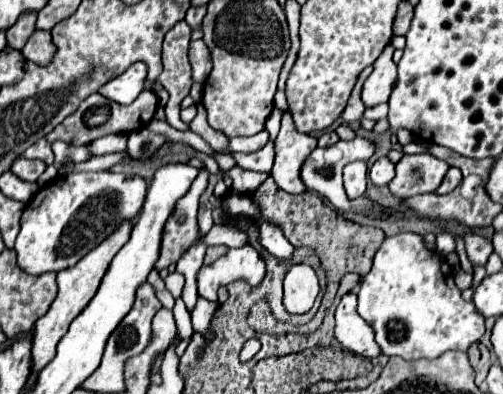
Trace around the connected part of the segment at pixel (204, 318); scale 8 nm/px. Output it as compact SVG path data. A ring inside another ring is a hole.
M198 295L196 307L192 309L192 327L194 327L194 331L202 333L206 339L212 337L208 325L210 325L210 319L212 319L216 309L218 309L218 301L208 301L208 299Z

